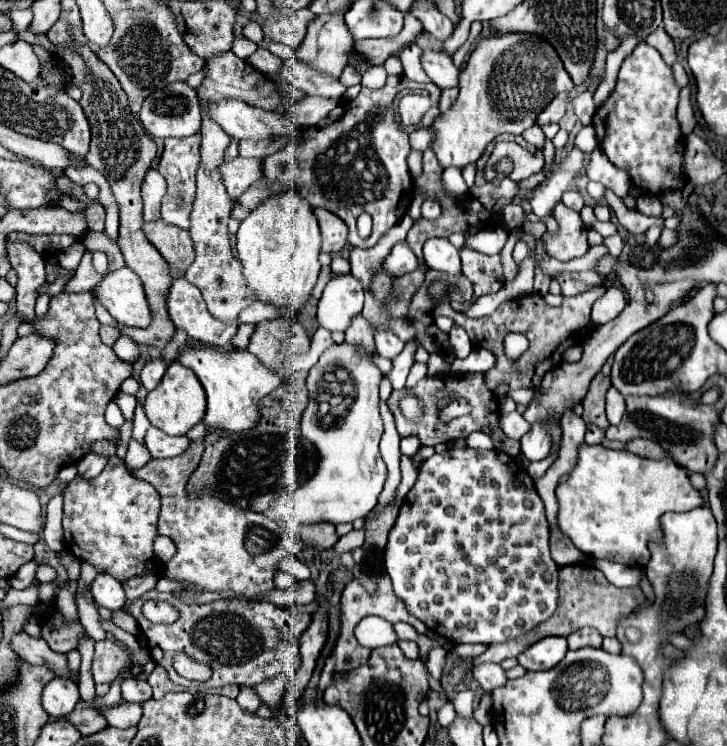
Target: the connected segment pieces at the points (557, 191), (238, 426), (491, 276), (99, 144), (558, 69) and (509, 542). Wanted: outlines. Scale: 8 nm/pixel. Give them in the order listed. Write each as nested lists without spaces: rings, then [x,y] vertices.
[[[573,149],[567,157],[567,161],[563,161],[559,167],[553,167],[553,171],[549,173],[547,181],[541,183],[535,191],[533,191],[533,199],[531,199],[531,207],[533,213],[539,219],[545,219],[551,215],[555,203],[561,201],[561,195],[573,187],[575,177],[581,173],[583,163],[587,161],[587,155],[579,149]]]
[[[225,347],[225,349],[185,349],[179,359],[185,367],[189,367],[201,381],[205,393],[207,393],[207,415],[205,425],[215,431],[225,431],[229,435],[243,433],[247,429],[257,427],[261,413],[259,413],[259,401],[269,395],[273,389],[281,385],[285,379],[283,373],[271,373],[267,367],[263,367],[257,357],[253,357],[247,351],[241,351],[237,347]]]
[[[463,249],[461,251],[461,271],[465,277],[469,277],[469,281],[475,287],[473,301],[487,293],[499,291],[505,283],[499,255],[485,255],[473,249]]]
[[[71,41],[69,47],[75,53],[79,53],[87,65],[87,77],[83,79],[83,83],[79,87],[83,91],[83,97],[79,103],[91,125],[91,149],[85,155],[85,163],[89,167],[95,167],[97,171],[101,171],[111,185],[113,197],[119,205],[119,219],[121,219],[117,245],[125,257],[125,265],[141,277],[145,293],[147,293],[147,301],[149,301],[149,307],[153,313],[153,323],[147,329],[129,329],[129,327],[121,325],[121,333],[133,337],[137,343],[151,345],[151,347],[157,347],[159,351],[163,351],[165,345],[175,335],[173,323],[169,321],[169,313],[165,309],[165,293],[169,293],[169,285],[173,283],[173,277],[169,277],[167,261],[147,241],[147,237],[143,233],[145,221],[143,221],[143,213],[141,213],[141,195],[139,195],[141,181],[143,181],[147,169],[153,165],[157,147],[155,147],[153,139],[145,133],[137,115],[133,115],[133,111],[129,109],[127,95],[121,89],[113,71],[89,47],[79,45],[77,41]]]
[[[491,33],[485,35],[475,51],[471,53],[465,69],[459,75],[459,97],[453,105],[451,111],[439,115],[433,123],[435,129],[435,139],[431,149],[435,151],[441,167],[459,167],[463,169],[469,163],[475,163],[485,147],[501,133],[511,133],[511,135],[521,135],[527,127],[533,127],[537,121],[537,113],[549,105],[549,101],[555,99],[555,95],[563,91],[571,91],[573,81],[569,73],[565,71],[557,51],[549,41],[537,35],[529,33]]]
[[[463,449],[463,451],[453,451],[451,453],[435,453],[429,457],[413,485],[413,489],[407,493],[397,521],[389,531],[389,541],[385,547],[385,569],[393,581],[393,591],[399,599],[403,599],[405,607],[409,613],[413,613],[417,619],[421,619],[431,631],[443,635],[449,639],[453,645],[459,643],[483,643],[483,645],[493,645],[493,643],[505,643],[509,639],[515,639],[545,619],[553,615],[557,609],[557,563],[549,555],[549,523],[545,519],[545,507],[541,497],[537,495],[533,479],[525,473],[525,469],[519,467],[519,463],[509,457],[507,453],[501,451],[483,451],[483,449]]]

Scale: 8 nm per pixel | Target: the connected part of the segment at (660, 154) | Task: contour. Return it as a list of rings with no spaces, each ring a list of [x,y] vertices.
[[[641,41],[623,61],[615,91],[593,115],[599,147],[617,169],[629,173],[631,183],[641,189],[643,195],[657,197],[657,193],[665,193],[665,189],[683,189],[687,183],[683,173],[685,135],[675,117],[679,91],[671,67],[661,59],[655,47]]]

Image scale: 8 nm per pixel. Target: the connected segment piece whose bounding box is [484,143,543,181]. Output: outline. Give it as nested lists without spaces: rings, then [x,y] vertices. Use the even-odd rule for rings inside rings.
[[[497,143],[495,145],[495,151],[491,153],[484,171],[492,171],[492,175],[495,175],[494,169],[499,159],[511,159],[513,161],[513,171],[509,173],[509,177],[513,181],[523,181],[527,179],[529,175],[541,171],[543,167],[543,153],[537,153],[537,155],[531,155],[529,151],[525,151],[523,147],[519,147],[517,143]]]

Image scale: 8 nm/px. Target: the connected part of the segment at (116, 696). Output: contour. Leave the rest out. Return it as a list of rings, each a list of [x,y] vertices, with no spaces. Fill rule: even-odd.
[[[119,675],[117,679],[115,679],[115,683],[111,685],[111,691],[105,695],[105,697],[97,697],[97,701],[95,703],[87,703],[89,707],[113,707],[113,705],[117,705],[119,701],[121,701],[121,681],[123,681],[123,675]]]

